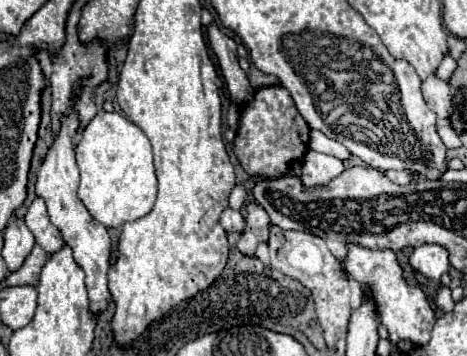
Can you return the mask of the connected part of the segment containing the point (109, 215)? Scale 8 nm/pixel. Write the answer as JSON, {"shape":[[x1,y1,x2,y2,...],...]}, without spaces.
{"shape":[[118,112,94,116,76,146,80,168,78,198,106,228,118,228,146,216,156,202,156,176,152,148,146,134]]}

